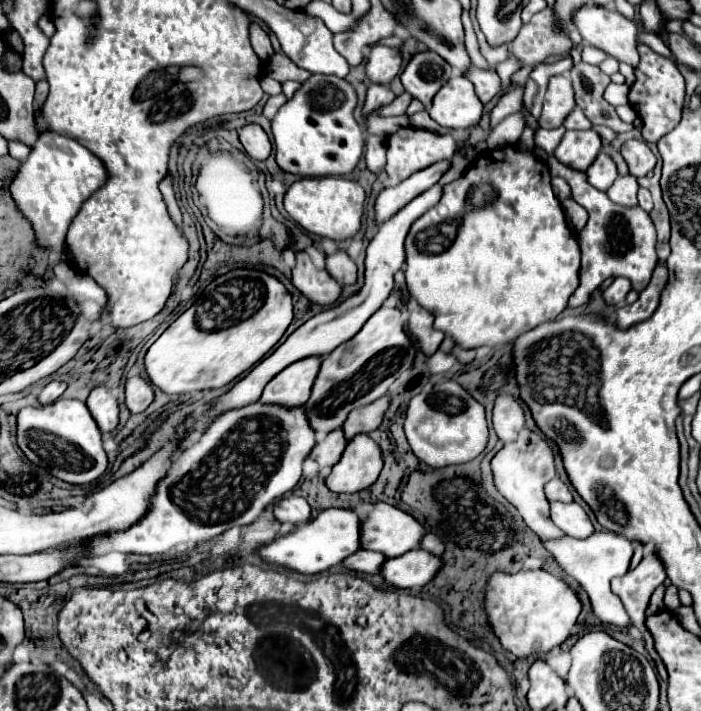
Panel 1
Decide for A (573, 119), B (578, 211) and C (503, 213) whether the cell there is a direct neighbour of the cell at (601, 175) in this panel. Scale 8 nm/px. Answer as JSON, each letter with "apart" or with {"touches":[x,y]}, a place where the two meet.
{"A":"apart","B":"apart","C":"apart"}

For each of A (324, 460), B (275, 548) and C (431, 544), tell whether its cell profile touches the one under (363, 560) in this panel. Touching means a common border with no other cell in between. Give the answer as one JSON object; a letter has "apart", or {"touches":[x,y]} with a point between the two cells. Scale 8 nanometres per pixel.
{"A":"apart","B":{"touches":[351,554]},"C":"apart"}

